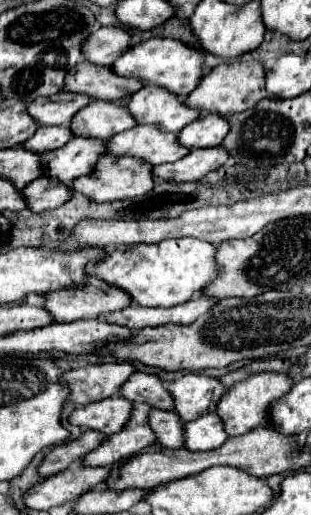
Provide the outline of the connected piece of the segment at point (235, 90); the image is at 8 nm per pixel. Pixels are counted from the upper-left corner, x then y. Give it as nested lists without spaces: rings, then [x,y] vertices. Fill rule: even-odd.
[[[233,61],[223,63],[211,69],[209,75],[201,79],[201,83],[195,87],[195,91],[187,97],[189,107],[197,107],[209,113],[221,113],[221,115],[233,115],[241,113],[245,109],[255,107],[261,99],[271,99],[269,91],[265,89],[265,65],[261,61]]]

